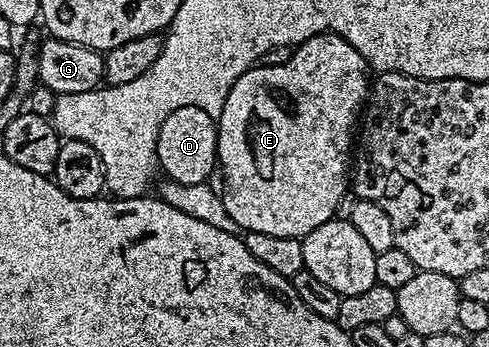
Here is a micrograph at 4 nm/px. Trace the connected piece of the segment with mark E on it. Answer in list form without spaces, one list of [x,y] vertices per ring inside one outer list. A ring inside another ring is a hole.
[[[333,33],[315,34],[309,40],[300,42],[294,47],[292,55],[285,64],[265,67],[256,64],[250,70],[239,77],[233,84],[229,96],[225,100],[225,108],[217,120],[219,131],[219,153],[217,155],[217,166],[223,170],[223,186],[221,193],[223,203],[233,216],[233,220],[239,225],[240,231],[265,232],[265,236],[289,236],[302,240],[313,228],[321,228],[330,218],[336,217],[339,205],[343,202],[343,193],[349,190],[349,171],[353,166],[353,143],[357,138],[357,127],[361,122],[361,115],[365,109],[365,103],[369,97],[369,67],[367,61],[341,36]]]

